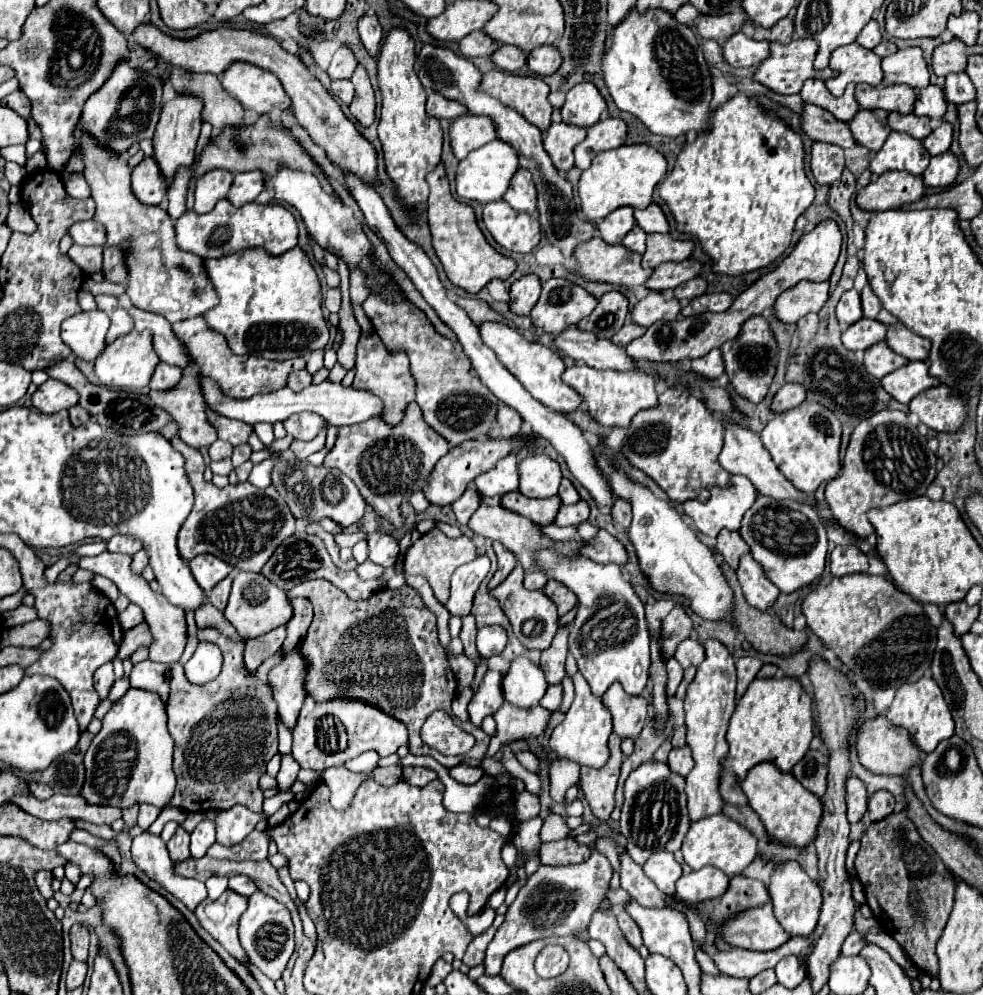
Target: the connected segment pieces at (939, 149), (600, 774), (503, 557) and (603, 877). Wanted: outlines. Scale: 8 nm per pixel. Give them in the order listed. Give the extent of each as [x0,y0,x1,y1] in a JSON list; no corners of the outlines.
[[924,122,952,156],[580,734,622,820],[490,542,516,590],[484,846,612,976]]

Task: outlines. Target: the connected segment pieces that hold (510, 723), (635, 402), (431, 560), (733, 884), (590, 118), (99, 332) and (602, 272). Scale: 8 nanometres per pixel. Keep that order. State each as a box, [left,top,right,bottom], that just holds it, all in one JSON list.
[[486,702,550,758],[562,364,658,428],[404,528,476,602],[706,876,770,922],[562,82,606,128],[62,310,110,360],[574,236,652,284]]

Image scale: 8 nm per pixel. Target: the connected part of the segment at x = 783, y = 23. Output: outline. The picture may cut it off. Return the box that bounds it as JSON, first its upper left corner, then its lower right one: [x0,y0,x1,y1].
[752,18,794,44]

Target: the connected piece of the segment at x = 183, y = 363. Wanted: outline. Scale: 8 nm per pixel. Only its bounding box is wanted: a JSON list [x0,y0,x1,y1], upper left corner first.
[128,306,190,372]

